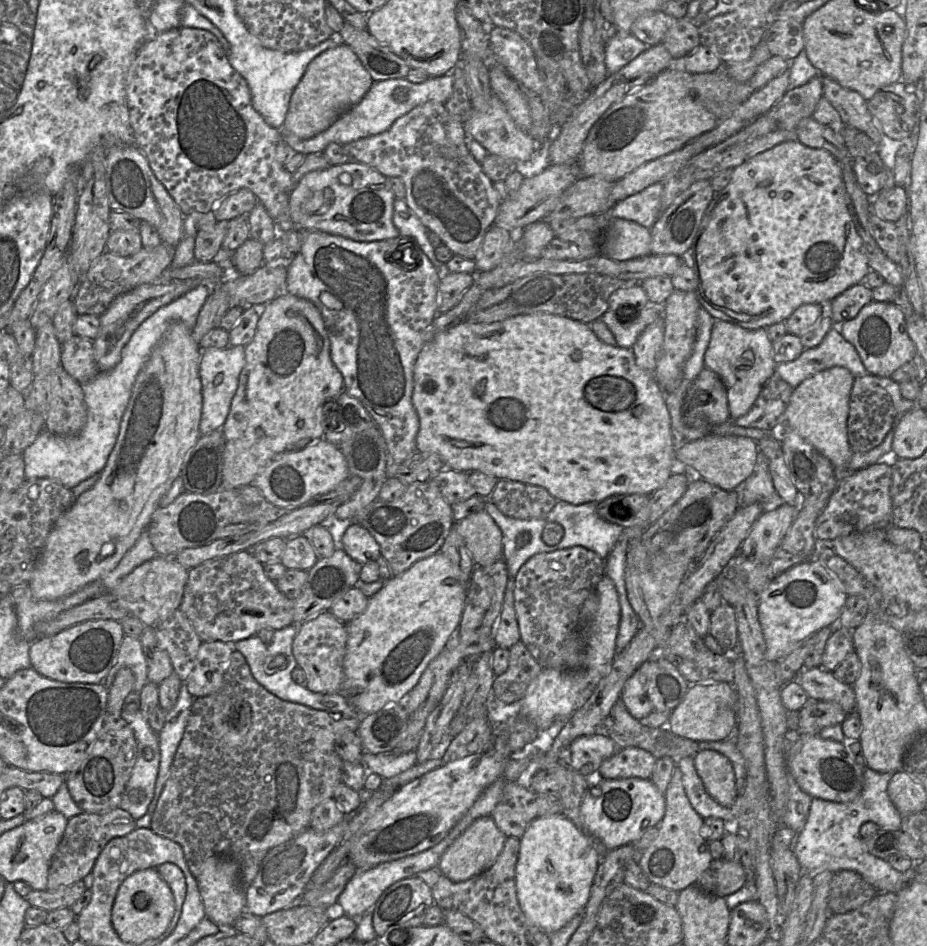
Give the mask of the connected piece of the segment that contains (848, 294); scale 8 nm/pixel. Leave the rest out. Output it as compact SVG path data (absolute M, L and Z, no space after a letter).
M856 284L824 305L824 313L829 314L835 324L855 318L862 307L873 301L872 289L865 284Z

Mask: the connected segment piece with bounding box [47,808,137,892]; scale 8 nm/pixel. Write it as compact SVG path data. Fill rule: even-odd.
M117 808L103 814L85 813L68 819L62 839L51 860L47 890L57 891L83 879L92 872L104 847L114 838L123 837L137 828L136 820L126 811Z

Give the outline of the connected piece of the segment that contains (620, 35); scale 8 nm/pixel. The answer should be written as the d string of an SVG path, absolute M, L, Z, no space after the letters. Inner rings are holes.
M616 31L604 45L607 73L613 74L619 71L648 47L633 34Z

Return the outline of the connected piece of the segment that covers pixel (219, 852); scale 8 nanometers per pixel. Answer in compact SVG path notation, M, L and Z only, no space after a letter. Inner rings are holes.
M234 650L224 675L224 684L222 687L215 693L194 699L188 726L174 757L169 778L151 817L150 829L157 835L172 840L181 846L189 870L195 878L197 878L203 863L209 857L227 856L238 864L241 880L247 888L254 881L267 852L310 828L313 809L323 800L333 798L335 788L342 782L342 767L344 762L336 752L335 741L346 731L358 732L359 724L360 717L358 714L351 719L334 719L332 715L324 711L314 710L304 705L284 701L276 697L255 680L244 655ZM242 704L248 704L252 712L250 730L247 730L245 726L232 725L229 722L229 715L233 712L239 712Z

